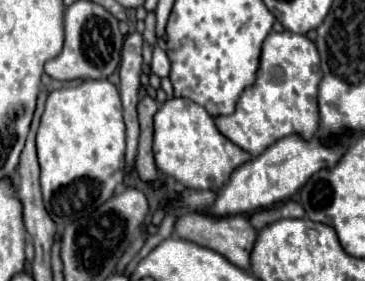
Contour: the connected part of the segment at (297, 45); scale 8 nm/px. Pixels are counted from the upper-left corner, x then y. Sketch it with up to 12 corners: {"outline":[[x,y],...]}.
{"outline":[[271,32],[223,136],[251,156],[319,128],[307,36]]}

